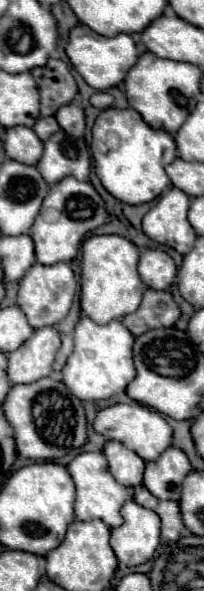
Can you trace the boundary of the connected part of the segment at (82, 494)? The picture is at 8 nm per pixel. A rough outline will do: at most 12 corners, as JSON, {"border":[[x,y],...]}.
{"border":[[103,453],[67,465],[77,487],[75,517],[119,527],[129,499]]}

